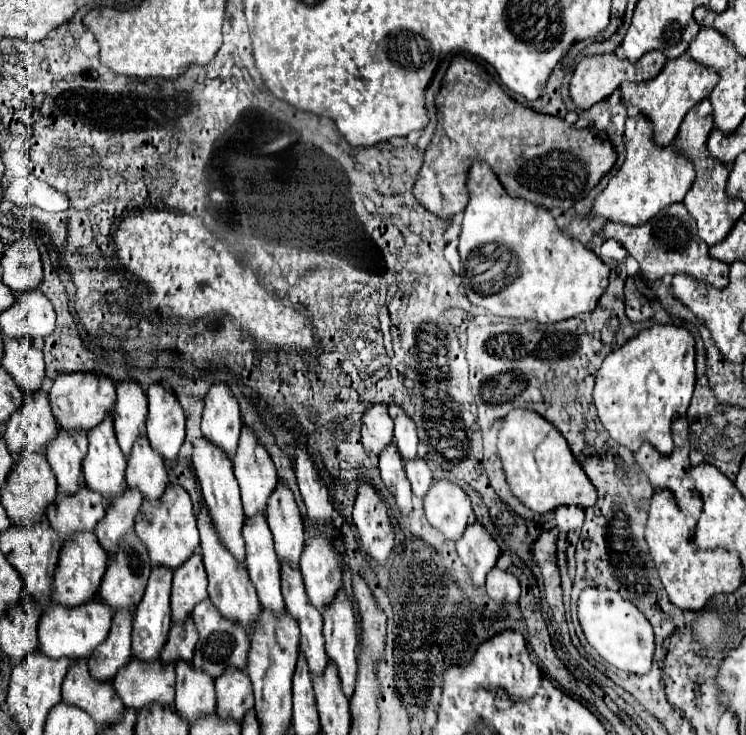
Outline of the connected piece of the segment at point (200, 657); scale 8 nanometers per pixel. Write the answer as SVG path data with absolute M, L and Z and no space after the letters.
M206 599L206 601L198 603L198 607L194 607L192 621L194 621L196 631L200 635L196 649L194 649L194 661L192 661L198 671L204 671L212 679L216 679L218 675L224 675L228 665L234 669L246 667L246 657L248 657L248 649L250 649L250 641L248 641L246 633L236 623L222 619L222 615L218 615L218 611L210 603L210 599Z

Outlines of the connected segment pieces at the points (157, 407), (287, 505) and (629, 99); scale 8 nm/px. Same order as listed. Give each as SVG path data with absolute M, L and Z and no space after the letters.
M150 385L148 395L148 417L146 417L146 437L154 451L172 463L178 459L180 447L184 443L186 415L178 399L160 385Z
M278 483L268 503L268 525L274 535L274 549L278 561L292 569L300 569L300 555L304 549L304 523L298 513L294 495Z
M684 53L678 59L668 61L664 65L664 69L660 71L660 75L652 81L622 83L620 95L622 95L622 103L626 103L626 107L638 107L640 113L652 123L652 139L656 141L656 145L664 147L674 141L684 115L694 105L698 105L702 99L706 99L716 83L718 83L718 75L714 71L698 65Z

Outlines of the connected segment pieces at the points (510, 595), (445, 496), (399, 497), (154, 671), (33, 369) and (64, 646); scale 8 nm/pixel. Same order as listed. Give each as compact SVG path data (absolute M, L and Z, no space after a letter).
M494 567L486 577L486 593L494 601L516 603L520 597L520 583L514 575L504 573Z
M436 481L424 497L424 511L434 529L446 539L458 541L470 523L472 507L464 489L448 481Z
M388 445L380 455L382 455L380 457L382 481L386 489L392 493L392 497L396 499L400 513L410 515L412 513L412 491L410 491L410 483L404 473L404 461L398 455L394 445Z
M134 659L128 665L130 667L118 671L118 675L112 681L114 691L118 693L126 709L138 713L142 711L142 707L154 703L162 707L170 707L174 703L176 679L172 665L162 667L160 661L144 665L144 663L136 663Z
M4 339L2 367L24 391L24 397L44 387L46 373L44 373L42 351L38 351L30 339L18 339L18 341Z
M94 599L92 603L74 609L56 605L38 621L38 651L42 651L42 655L50 659L62 659L62 657L68 657L70 661L86 659L108 637L110 621L112 621L112 613L106 605L102 605L100 599Z

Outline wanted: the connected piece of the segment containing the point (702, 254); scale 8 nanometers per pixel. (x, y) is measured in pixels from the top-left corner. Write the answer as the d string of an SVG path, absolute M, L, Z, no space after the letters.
M674 203L666 207L664 211L658 213L658 217L654 217L652 223L646 225L638 225L638 227L630 227L622 223L606 223L606 225L602 229L602 237L616 239L638 261L640 273L648 281L658 281L666 273L670 275L686 273L698 281L706 281L716 289L724 289L728 285L728 265L708 255L708 245L698 237L696 223L688 215L682 203Z

